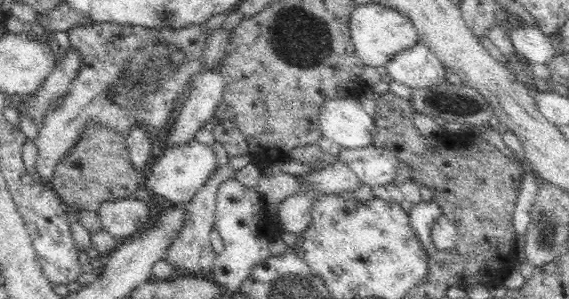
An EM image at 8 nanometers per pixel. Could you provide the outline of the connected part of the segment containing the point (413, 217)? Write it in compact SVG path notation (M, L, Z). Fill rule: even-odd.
M436 199L432 203L421 200L410 209L408 214L410 226L415 232L415 238L419 240L425 254L429 257L437 250L433 245L430 231L432 223L441 215L440 206L439 201L436 201Z

